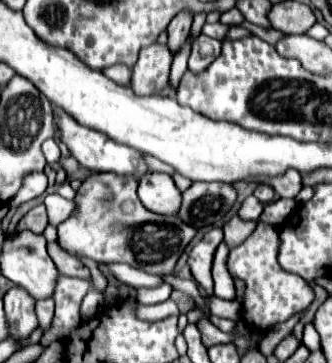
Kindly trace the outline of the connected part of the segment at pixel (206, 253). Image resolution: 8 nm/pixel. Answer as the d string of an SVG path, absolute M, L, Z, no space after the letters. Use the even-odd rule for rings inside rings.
M213 228L209 230L191 250L189 254L189 268L193 278L207 290L207 296L213 294L213 278L211 278L211 264L213 264L213 256L217 246L223 240L223 230L221 228Z

